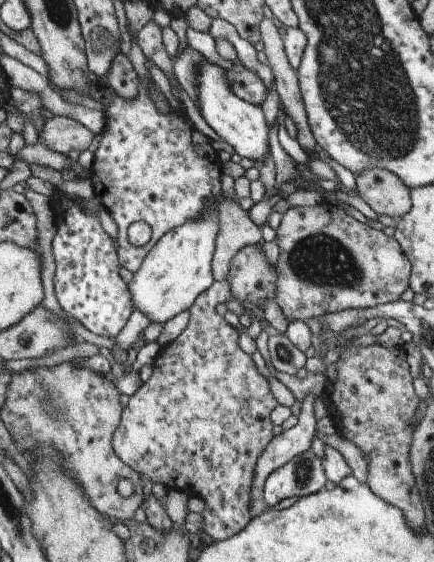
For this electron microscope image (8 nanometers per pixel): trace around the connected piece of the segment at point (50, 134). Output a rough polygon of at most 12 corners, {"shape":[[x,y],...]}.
{"shape":[[47,119],[38,141],[60,154],[86,151],[95,133],[80,122]]}

